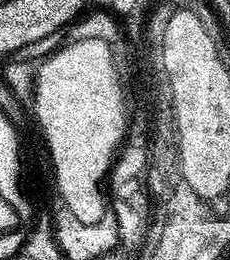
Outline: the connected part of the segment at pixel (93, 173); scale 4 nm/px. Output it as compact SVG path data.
M102 40L65 41L61 50L56 50L36 68L36 118L40 121L40 130L48 141L46 154L51 169L56 169L54 190L62 201L63 209L74 212L78 220L94 224L102 220L106 213L104 194L100 191L100 181L107 179L110 167L118 154L118 147L126 129L126 109L124 92L120 84L118 63L112 59L112 49Z

